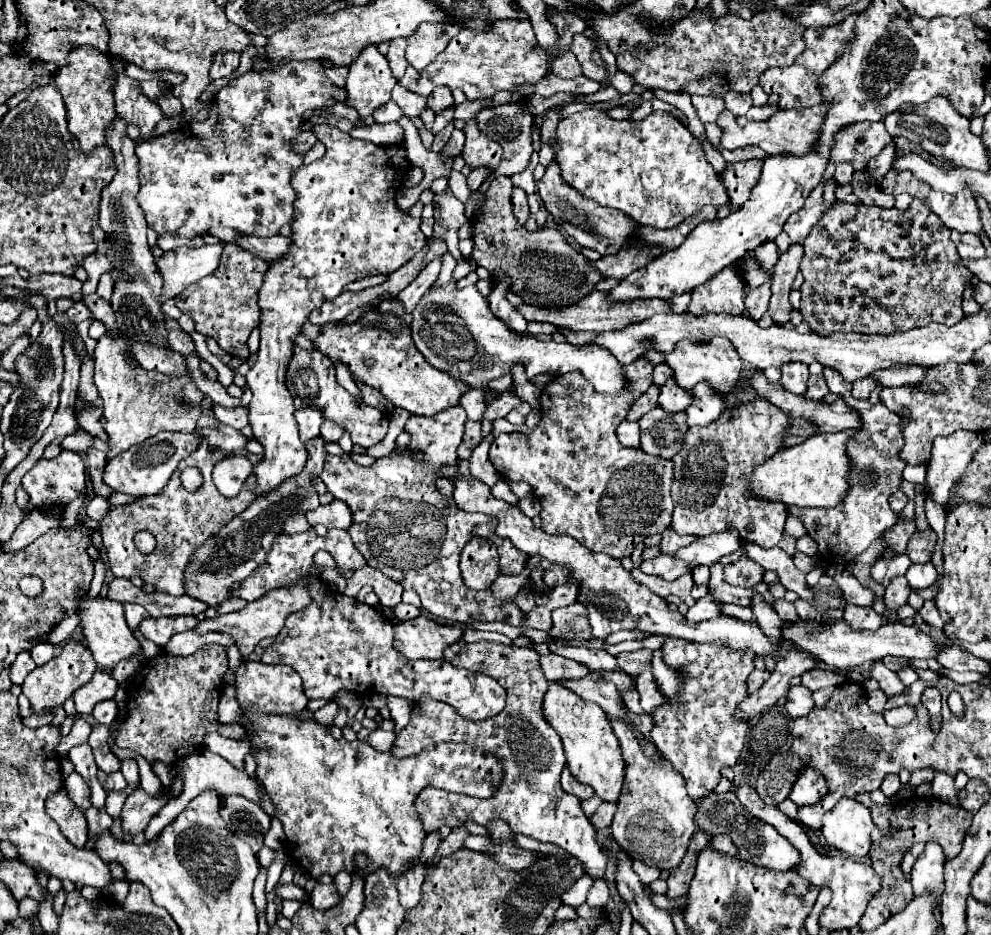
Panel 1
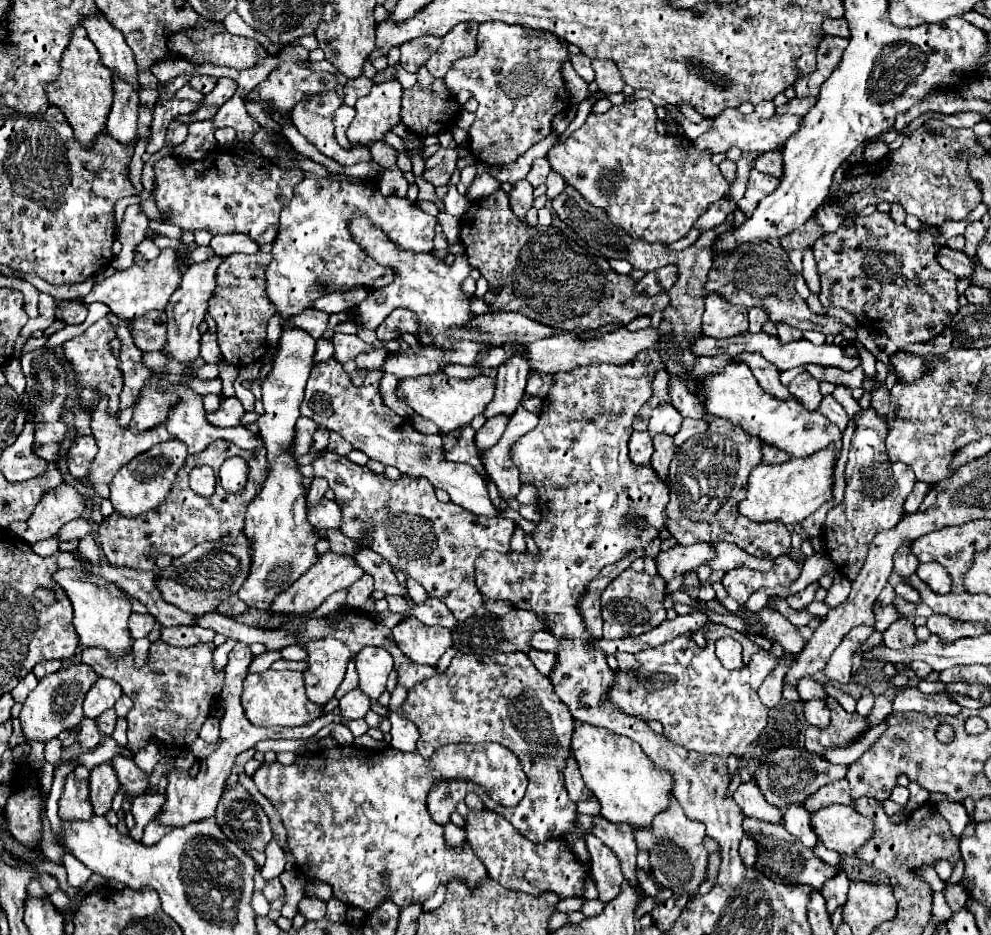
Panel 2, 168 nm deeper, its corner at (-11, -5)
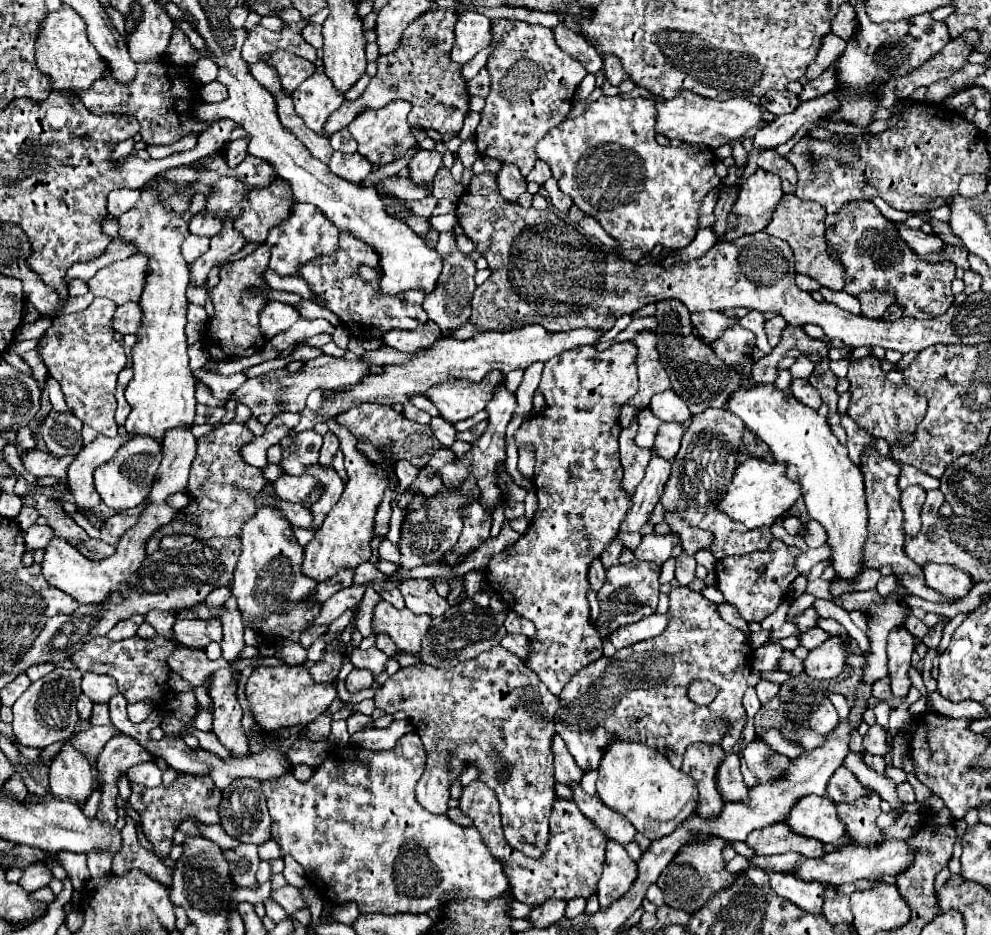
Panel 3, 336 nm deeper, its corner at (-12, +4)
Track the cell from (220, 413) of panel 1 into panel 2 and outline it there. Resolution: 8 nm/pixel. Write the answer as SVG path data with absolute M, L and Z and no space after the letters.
M232 396L232 398L224 398L218 412L214 414L208 414L208 422L214 424L214 426L242 426L240 418L244 416L244 408L242 408L242 402Z

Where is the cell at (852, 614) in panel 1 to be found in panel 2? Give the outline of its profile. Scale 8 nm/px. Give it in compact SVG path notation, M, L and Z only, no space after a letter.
M874 626L852 628L852 632L848 632L848 636L844 636L844 640L836 648L836 652L830 656L828 668L824 668L824 674L830 680L838 680L842 684L848 684L850 676L852 676L852 658L854 658L854 652L868 640L868 636L872 632L876 632Z

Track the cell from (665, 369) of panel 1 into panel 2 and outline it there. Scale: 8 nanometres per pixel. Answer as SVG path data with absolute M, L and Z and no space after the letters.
M670 374L670 382L668 382L668 390L670 390L670 402L676 404L676 408L680 408L682 416L690 416L690 418L696 418L696 416L702 416L704 410L702 410L702 404L700 400L696 398L696 394L692 394L688 390L688 382L678 378L676 374Z

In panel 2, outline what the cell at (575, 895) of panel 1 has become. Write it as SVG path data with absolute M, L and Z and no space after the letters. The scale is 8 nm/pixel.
M578 896L578 898L564 898L564 900L560 900L558 902L558 910L562 910L562 912L576 912L576 910L580 910L582 908L582 904L586 902L586 898L584 896Z

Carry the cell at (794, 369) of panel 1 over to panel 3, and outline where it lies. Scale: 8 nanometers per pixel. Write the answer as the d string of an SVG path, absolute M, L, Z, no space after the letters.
M793 379L791 383L791 393L797 401L801 401L803 405L811 407L811 409L819 409L821 407L821 397L817 395L817 391L813 387L809 387L807 379Z

